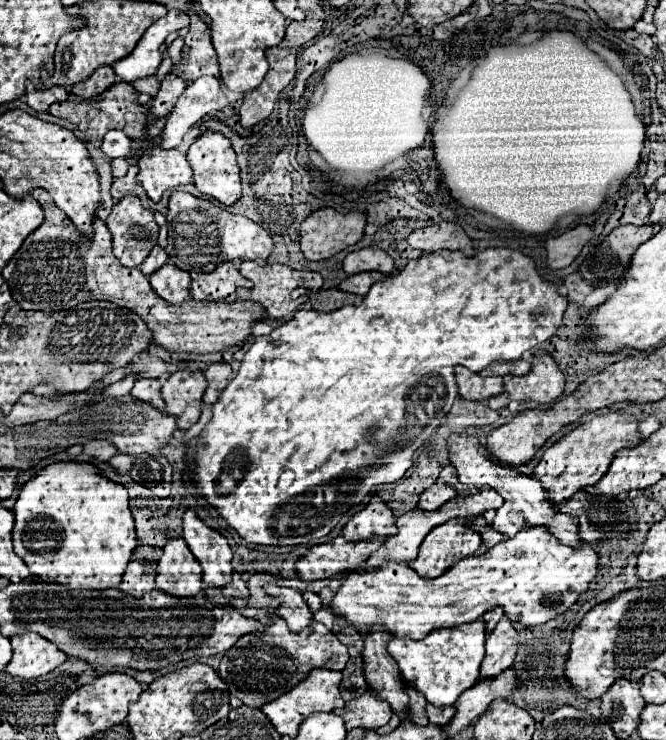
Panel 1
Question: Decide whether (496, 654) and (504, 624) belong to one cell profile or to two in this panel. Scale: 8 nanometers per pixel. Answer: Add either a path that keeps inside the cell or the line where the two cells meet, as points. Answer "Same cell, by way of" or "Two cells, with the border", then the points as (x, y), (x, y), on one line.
Same cell, by way of (498, 633)

